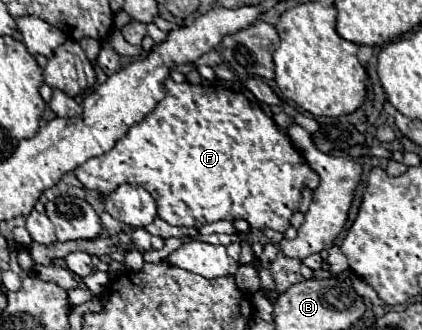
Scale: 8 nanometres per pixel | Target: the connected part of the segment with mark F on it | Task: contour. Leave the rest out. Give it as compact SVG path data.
M171 78L165 80L165 98L155 106L155 110L153 110L151 114L147 114L139 124L135 124L135 126L127 132L127 136L123 136L123 138L113 146L113 150L109 150L107 154L99 156L99 158L87 160L85 164L81 164L79 168L75 168L73 172L75 172L77 180L79 180L85 188L97 190L97 192L103 192L103 194L111 194L111 192L113 192L117 186L121 186L121 184L139 184L139 186L143 186L143 188L155 198L159 218L163 218L165 222L169 222L169 224L173 224L173 226L193 226L193 228L201 228L201 226L205 226L205 224L209 224L209 222L217 222L217 220L231 220L231 222L233 222L233 220L247 220L249 226L251 226L251 230L267 230L267 228L271 228L271 230L277 230L277 232L285 232L285 230L289 228L289 218L291 218L291 214L299 208L299 202L301 202L301 186L303 186L303 182L305 182L311 190L315 190L315 188L317 188L317 182L319 182L317 174L315 174L307 164L303 164L301 154L291 146L289 138L287 138L285 134L281 134L281 132L277 130L275 122L273 122L269 116L265 116L265 112L263 112L259 106L251 104L249 98L247 98L243 92L233 92L233 90L227 88L227 86L219 86L219 90L217 90L217 86L213 86L213 84L209 84L209 86L203 86L203 84L189 84L189 82L177 84L177 82L173 82Z

